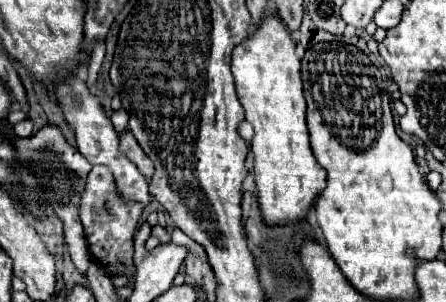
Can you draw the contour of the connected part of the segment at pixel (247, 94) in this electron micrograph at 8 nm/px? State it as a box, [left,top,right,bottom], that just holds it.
[233,16,325,226]

